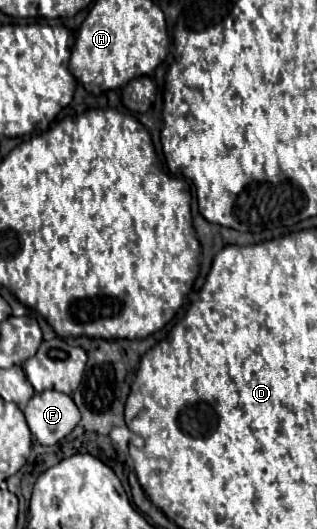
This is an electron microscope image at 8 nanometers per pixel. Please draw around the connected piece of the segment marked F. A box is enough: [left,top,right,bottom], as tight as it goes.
[23,391,81,445]

